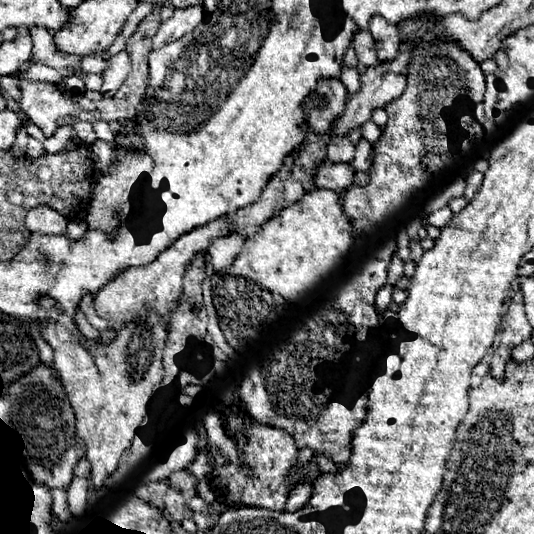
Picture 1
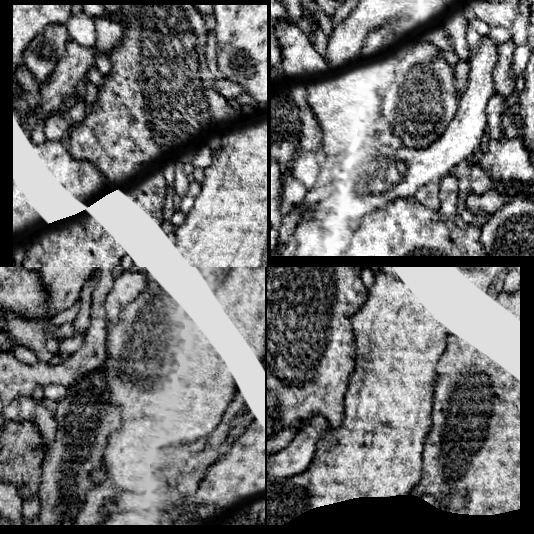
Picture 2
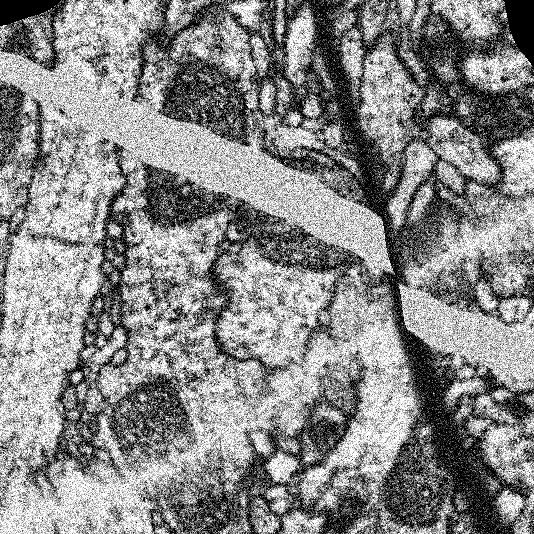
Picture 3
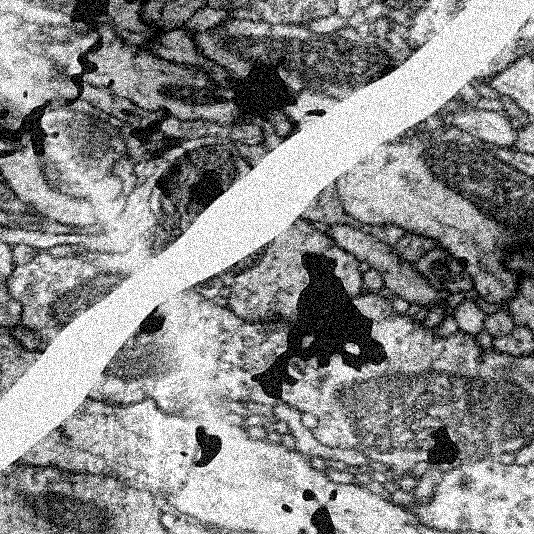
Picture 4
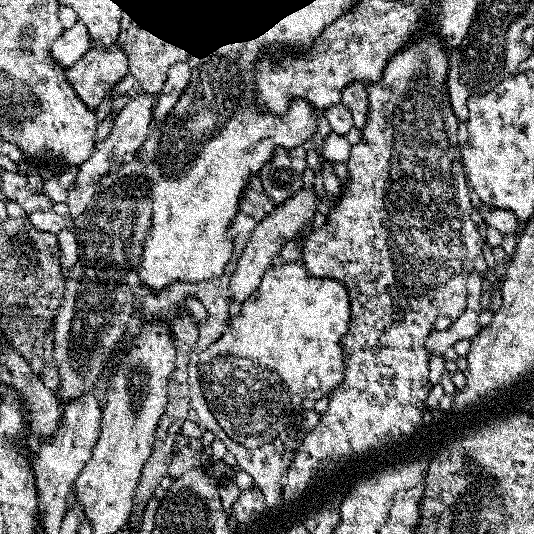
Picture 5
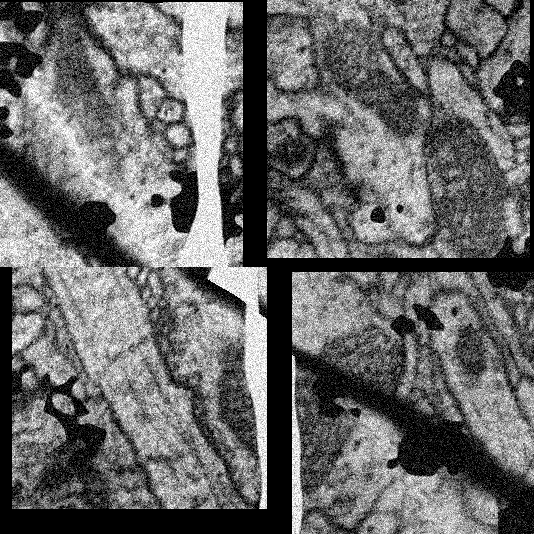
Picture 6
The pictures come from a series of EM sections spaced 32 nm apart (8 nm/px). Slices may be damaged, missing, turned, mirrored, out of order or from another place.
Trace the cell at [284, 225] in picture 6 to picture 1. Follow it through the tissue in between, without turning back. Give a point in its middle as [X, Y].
[337, 177]

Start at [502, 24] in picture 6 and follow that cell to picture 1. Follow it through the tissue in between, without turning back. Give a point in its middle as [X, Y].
[95, 24]

